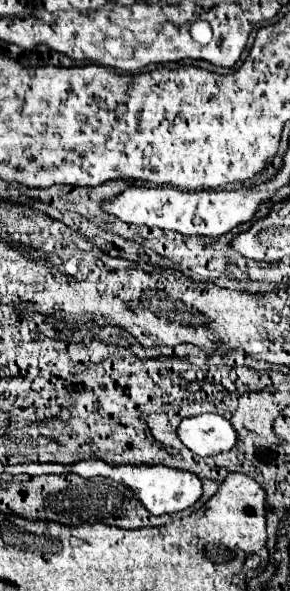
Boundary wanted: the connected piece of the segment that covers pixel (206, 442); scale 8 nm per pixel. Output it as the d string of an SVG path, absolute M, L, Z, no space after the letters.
M202 414L186 418L178 426L178 436L198 456L216 456L238 444L234 426L220 414Z

